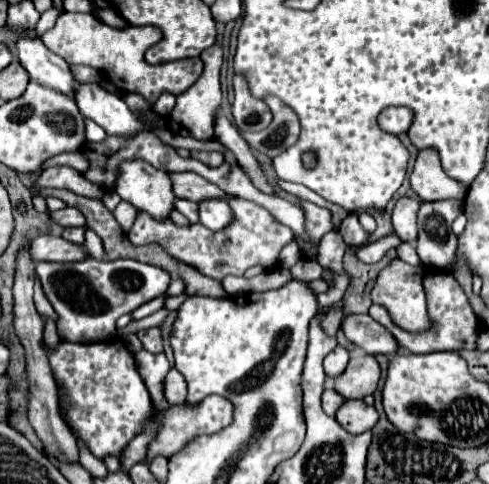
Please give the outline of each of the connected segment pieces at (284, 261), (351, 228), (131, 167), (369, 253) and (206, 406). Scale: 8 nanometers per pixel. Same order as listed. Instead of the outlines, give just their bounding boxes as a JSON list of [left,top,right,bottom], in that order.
[[279,241,301,267],[339,215,369,247],[115,161,175,219],[357,235,403,263],[147,395,233,463]]

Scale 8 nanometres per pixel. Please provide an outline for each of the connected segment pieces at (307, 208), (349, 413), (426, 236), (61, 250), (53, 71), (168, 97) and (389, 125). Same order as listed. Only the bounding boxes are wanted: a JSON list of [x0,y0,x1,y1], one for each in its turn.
[[301,201,333,243],[335,401,379,435],[417,199,459,271],[31,235,89,261],[15,37,75,97],[153,93,175,117],[377,107,413,135]]

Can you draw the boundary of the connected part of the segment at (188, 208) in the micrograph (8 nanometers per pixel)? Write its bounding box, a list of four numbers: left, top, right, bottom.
[175,199,199,223]

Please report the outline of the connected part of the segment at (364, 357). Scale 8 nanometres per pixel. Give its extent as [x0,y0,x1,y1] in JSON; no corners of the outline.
[333,353,381,399]

